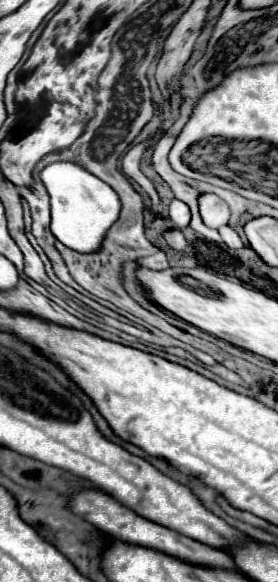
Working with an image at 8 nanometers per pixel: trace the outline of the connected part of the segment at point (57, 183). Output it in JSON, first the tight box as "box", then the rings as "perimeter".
{"box":[41,162,119,252],"perimeter":[[[53,162],[41,172],[41,180],[51,196],[51,234],[77,252],[99,250],[105,232],[119,218],[119,194],[95,174],[75,162]]]}

